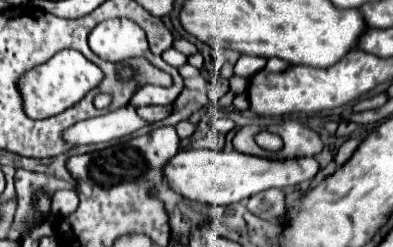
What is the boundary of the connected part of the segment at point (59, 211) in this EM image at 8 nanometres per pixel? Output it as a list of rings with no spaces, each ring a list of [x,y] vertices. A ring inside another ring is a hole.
[[[58,190],[52,196],[52,214],[54,218],[62,218],[78,208],[78,192],[76,190]]]

